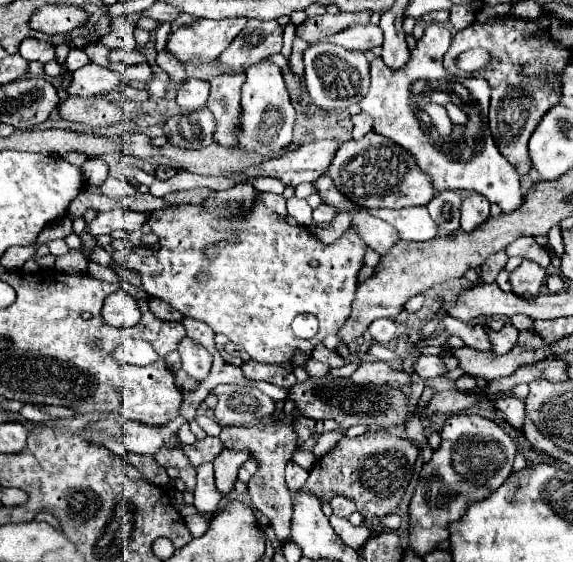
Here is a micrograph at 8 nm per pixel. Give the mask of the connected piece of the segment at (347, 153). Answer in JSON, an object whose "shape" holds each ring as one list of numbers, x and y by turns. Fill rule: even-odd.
{"shape":[[375,131,359,141,345,141,341,149,337,149,327,173,347,199,363,207,403,209,411,205,427,205,437,193,431,177,417,165,415,157,401,145]]}

